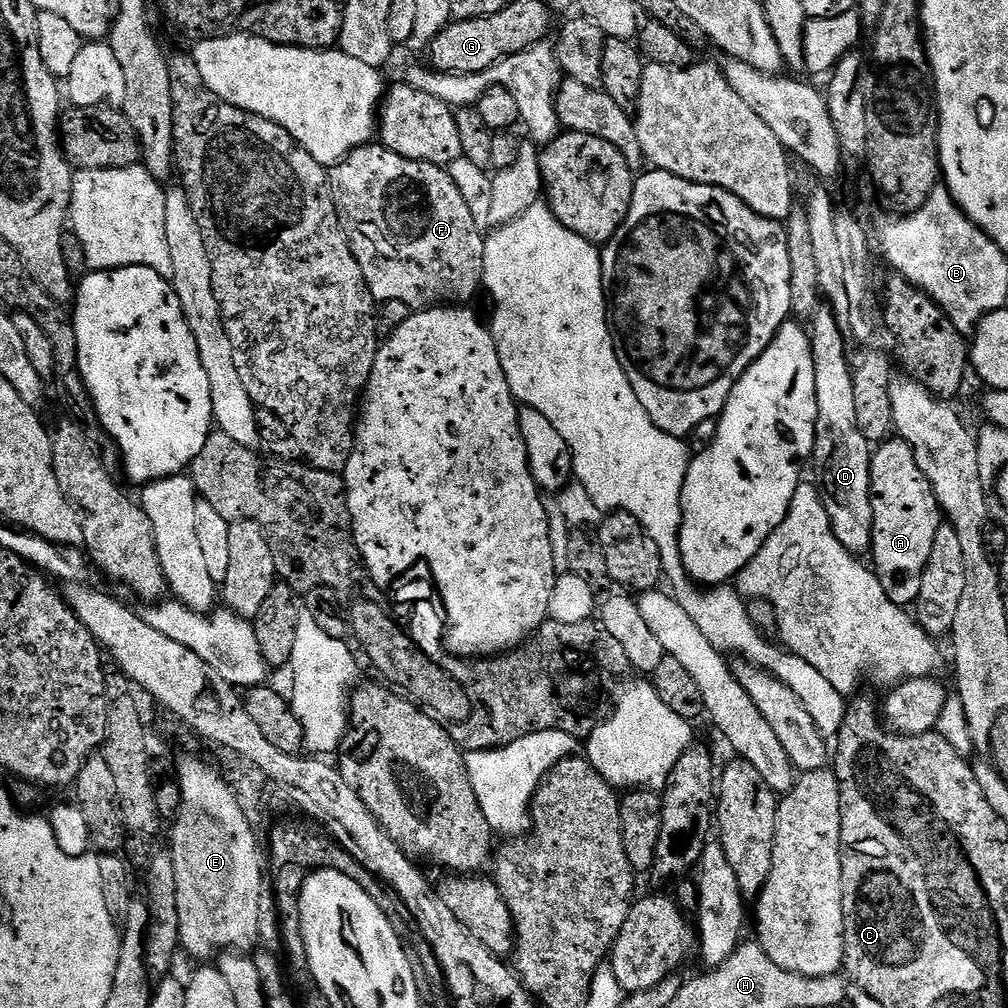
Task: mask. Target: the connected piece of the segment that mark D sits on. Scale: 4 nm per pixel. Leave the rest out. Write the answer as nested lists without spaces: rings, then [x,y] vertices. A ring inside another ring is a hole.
[[[827,302],[817,304],[814,314],[810,318],[812,326],[807,327],[808,341],[812,347],[812,357],[814,358],[814,394],[818,398],[818,418],[816,419],[816,445],[812,451],[811,467],[816,467],[816,477],[814,483],[820,490],[822,498],[822,506],[826,506],[826,514],[830,518],[830,526],[834,530],[834,538],[838,538],[838,542],[842,542],[842,546],[846,546],[846,550],[853,554],[864,554],[871,549],[872,546],[872,454],[873,449],[870,447],[867,438],[862,434],[862,430],[858,430],[858,414],[854,411],[854,378],[852,370],[853,361],[848,361],[848,348],[844,342],[846,340],[845,329],[840,327],[838,318],[832,312],[832,307]]]

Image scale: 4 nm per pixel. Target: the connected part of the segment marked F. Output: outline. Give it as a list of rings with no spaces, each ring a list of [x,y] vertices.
[[[369,142],[362,148],[356,148],[339,164],[331,165],[328,182],[332,185],[332,200],[336,203],[336,213],[348,239],[350,250],[354,254],[358,266],[362,266],[362,274],[366,278],[373,300],[383,302],[393,299],[404,302],[411,310],[423,310],[441,306],[464,306],[472,302],[468,300],[475,298],[476,291],[481,291],[484,282],[484,241],[486,236],[485,233],[480,233],[480,228],[476,225],[476,216],[472,213],[472,208],[468,205],[463,190],[444,172],[447,171],[439,164],[427,164],[421,160],[407,160],[394,154],[379,142]]]

